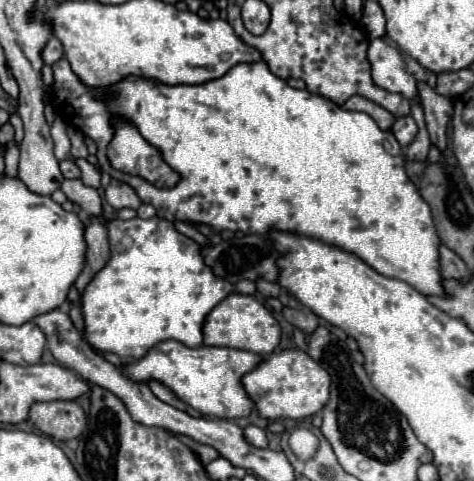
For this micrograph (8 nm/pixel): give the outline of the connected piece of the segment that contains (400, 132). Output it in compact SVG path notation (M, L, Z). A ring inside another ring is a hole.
M402 116L402 118L396 118L394 126L392 126L392 134L396 136L398 144L402 148L406 148L412 140L414 140L414 134L418 132L418 126L416 122L412 120L412 116Z

